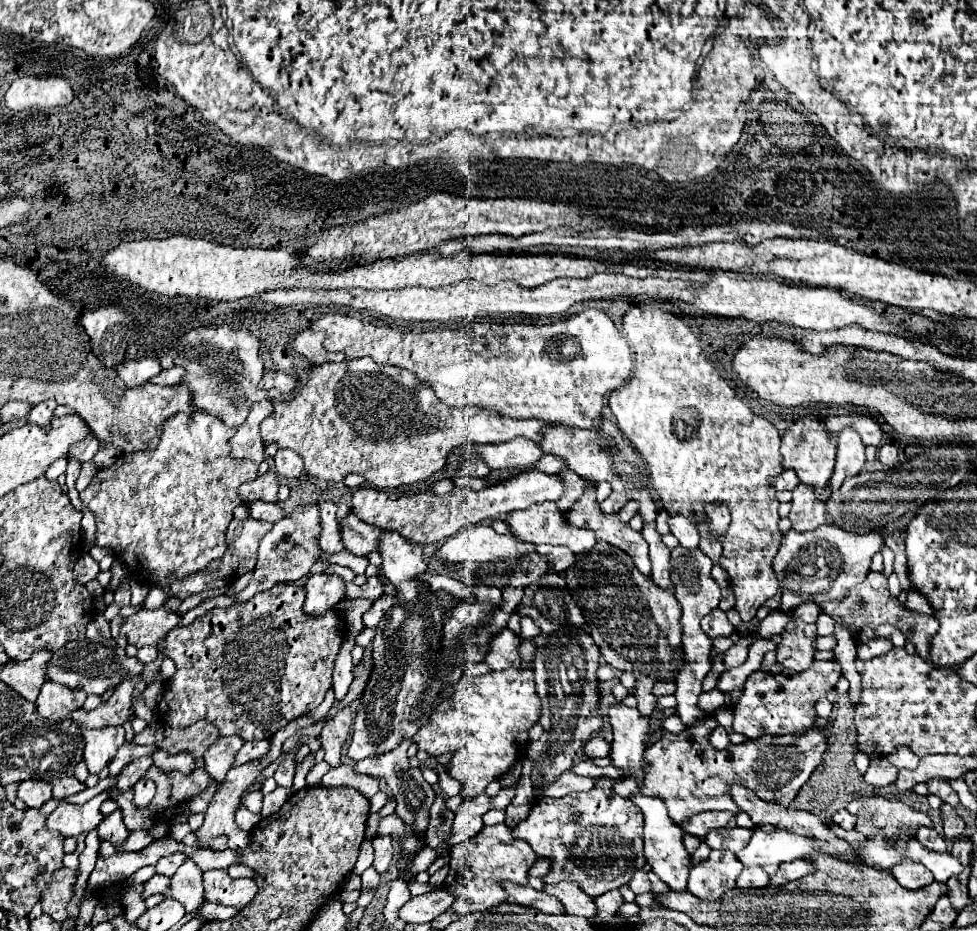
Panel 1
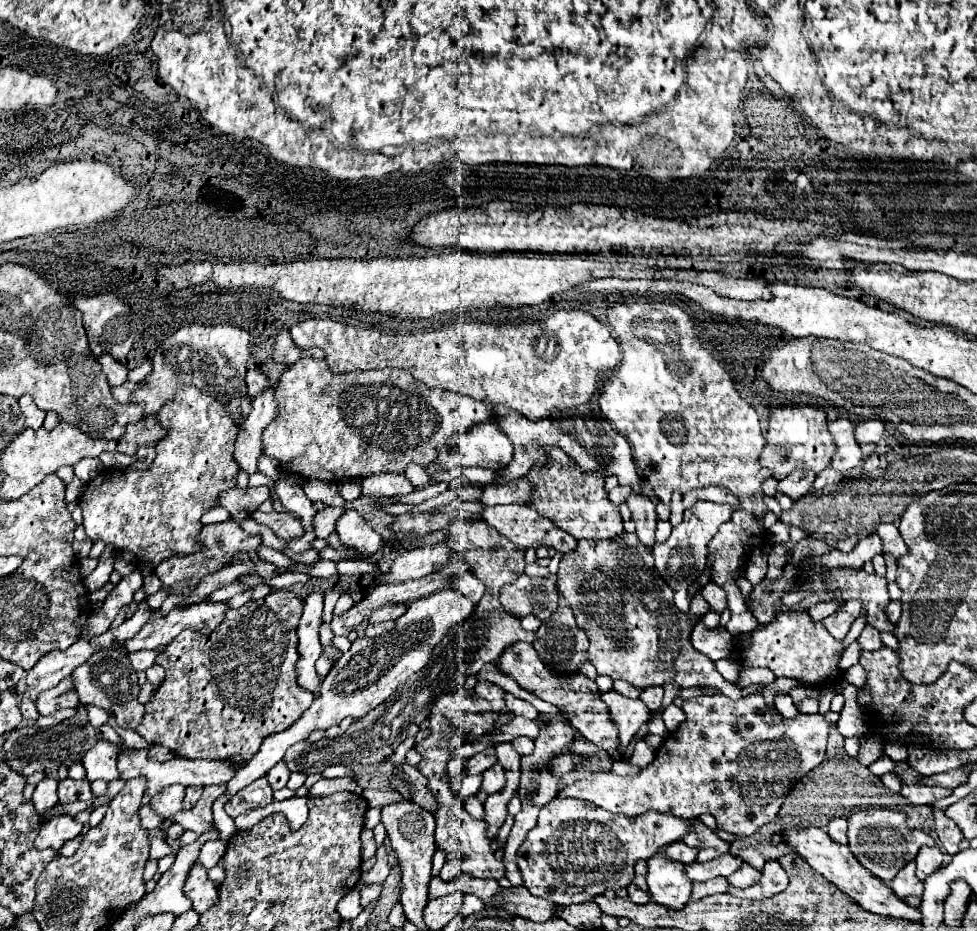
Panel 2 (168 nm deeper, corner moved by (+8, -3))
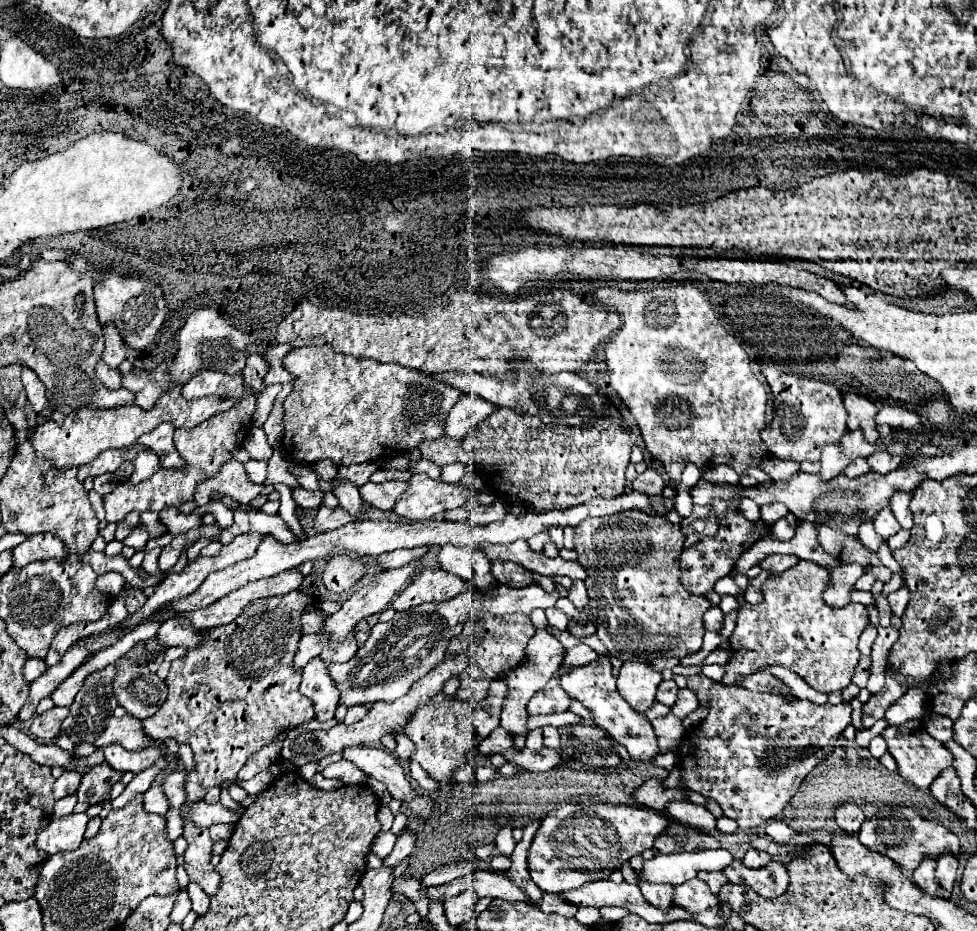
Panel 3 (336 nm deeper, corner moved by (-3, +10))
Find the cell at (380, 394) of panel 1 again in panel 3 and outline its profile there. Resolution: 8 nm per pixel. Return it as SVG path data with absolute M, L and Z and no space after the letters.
M322 345L322 347L300 347L300 349L292 349L284 359L284 369L288 373L294 375L294 389L292 393L286 397L284 401L284 435L282 435L282 449L286 453L288 459L296 461L296 463L318 463L322 459L330 459L334 461L334 465L338 467L348 467L348 465L356 465L356 463L364 463L364 461L376 461L376 459L386 459L388 451L394 453L404 453L408 449L418 447L420 441L424 439L438 439L440 435L444 435L444 419L448 417L448 411L452 409L452 403L456 403L456 399L460 399L460 391L452 389L450 385L432 381L430 375L422 373L422 371L414 371L414 369L404 369L398 363L380 363L376 359L356 359L352 355L344 355L344 353L336 353L332 347Z

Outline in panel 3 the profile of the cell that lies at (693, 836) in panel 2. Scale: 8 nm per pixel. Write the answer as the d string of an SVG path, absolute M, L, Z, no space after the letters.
M688 799L668 801L666 811L682 825L702 829L706 833L712 833L716 829L716 819L710 815L710 811L706 807L702 807L702 805L694 805Z

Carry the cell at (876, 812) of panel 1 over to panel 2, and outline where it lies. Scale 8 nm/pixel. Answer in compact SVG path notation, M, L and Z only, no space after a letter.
M855 808L851 816L847 818L849 822L849 848L857 856L857 860L877 878L891 882L895 874L915 858L919 848L923 844L933 846L933 838L921 830L909 830L905 826L905 814L891 810L891 808Z

